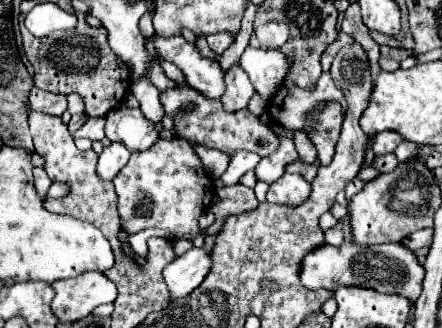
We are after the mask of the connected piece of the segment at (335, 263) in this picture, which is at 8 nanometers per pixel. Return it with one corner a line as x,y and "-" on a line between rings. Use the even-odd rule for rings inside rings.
343,242
341,246
321,244
305,254
301,260
299,278
307,290
325,288
329,292
335,292
339,286
361,286
373,288
375,292
383,294
399,294
409,302
415,302
421,294
425,268
419,264
417,256
403,244
385,242
375,246
359,246
355,242

